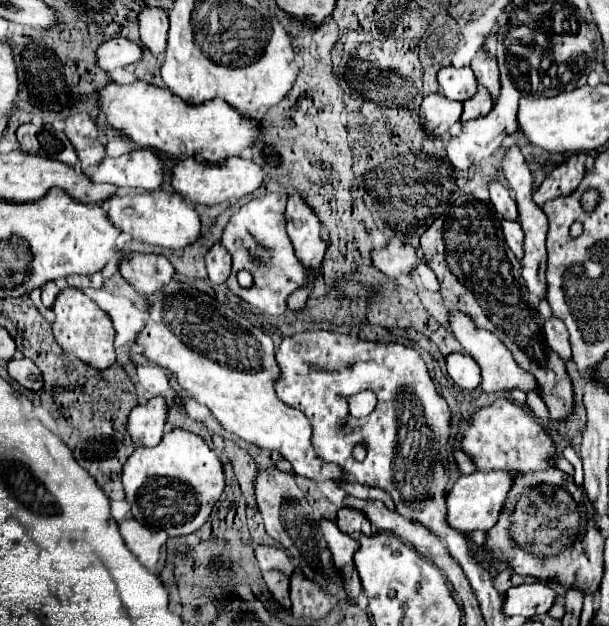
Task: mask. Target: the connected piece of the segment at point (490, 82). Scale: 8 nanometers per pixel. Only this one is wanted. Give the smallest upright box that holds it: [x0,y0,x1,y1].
[472,49,500,99]

